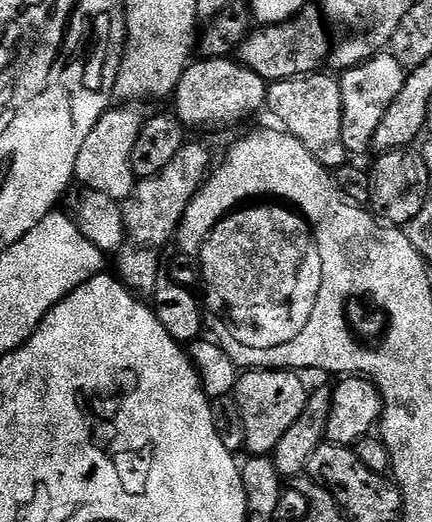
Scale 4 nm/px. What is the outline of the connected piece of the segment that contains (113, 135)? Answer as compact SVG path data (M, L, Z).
M139 107L108 108L101 115L97 127L89 131L89 139L81 147L81 155L77 155L75 181L83 184L90 192L109 195L109 199L120 203L126 201L135 190L137 178L131 166L131 152L137 143L139 133L143 130L145 113Z

